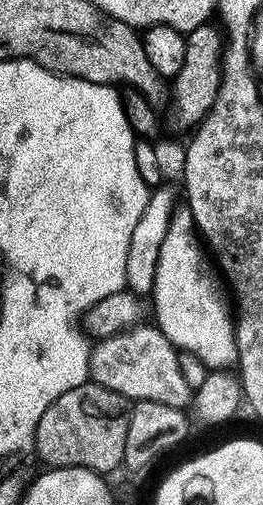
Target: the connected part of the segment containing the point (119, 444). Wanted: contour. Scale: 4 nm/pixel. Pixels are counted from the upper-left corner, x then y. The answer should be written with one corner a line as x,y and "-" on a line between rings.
84,383
65,391
41,415
41,423
35,428
33,450
44,461
44,466
60,469
61,467
85,467
94,473
107,475
110,469
120,468
125,455
125,435
127,434
127,417
107,407
107,401
112,394
106,392
99,385

